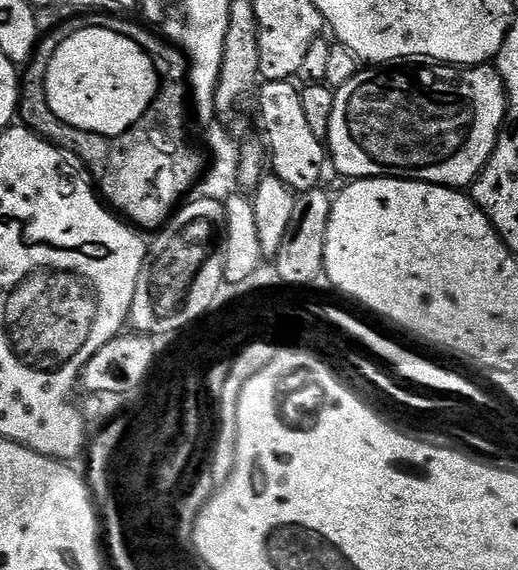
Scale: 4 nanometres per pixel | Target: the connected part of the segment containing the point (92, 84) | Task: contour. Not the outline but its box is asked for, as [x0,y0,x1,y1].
[45,25,160,140]

